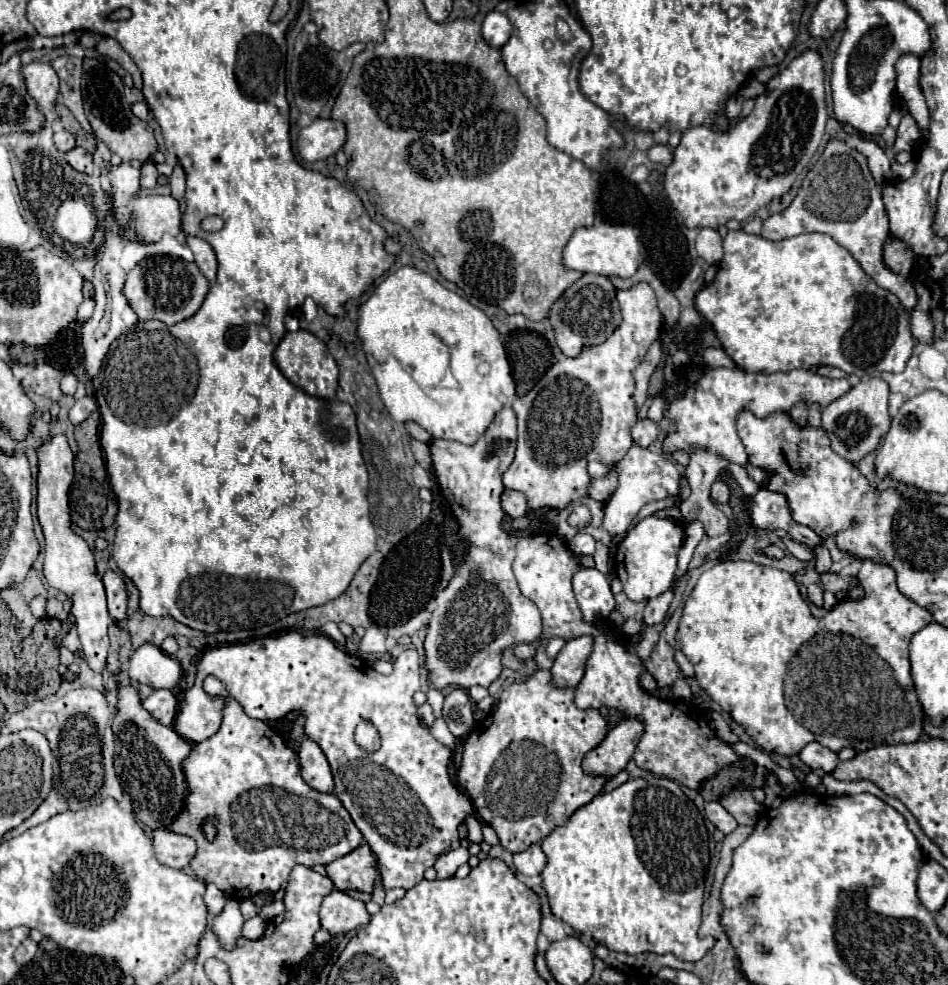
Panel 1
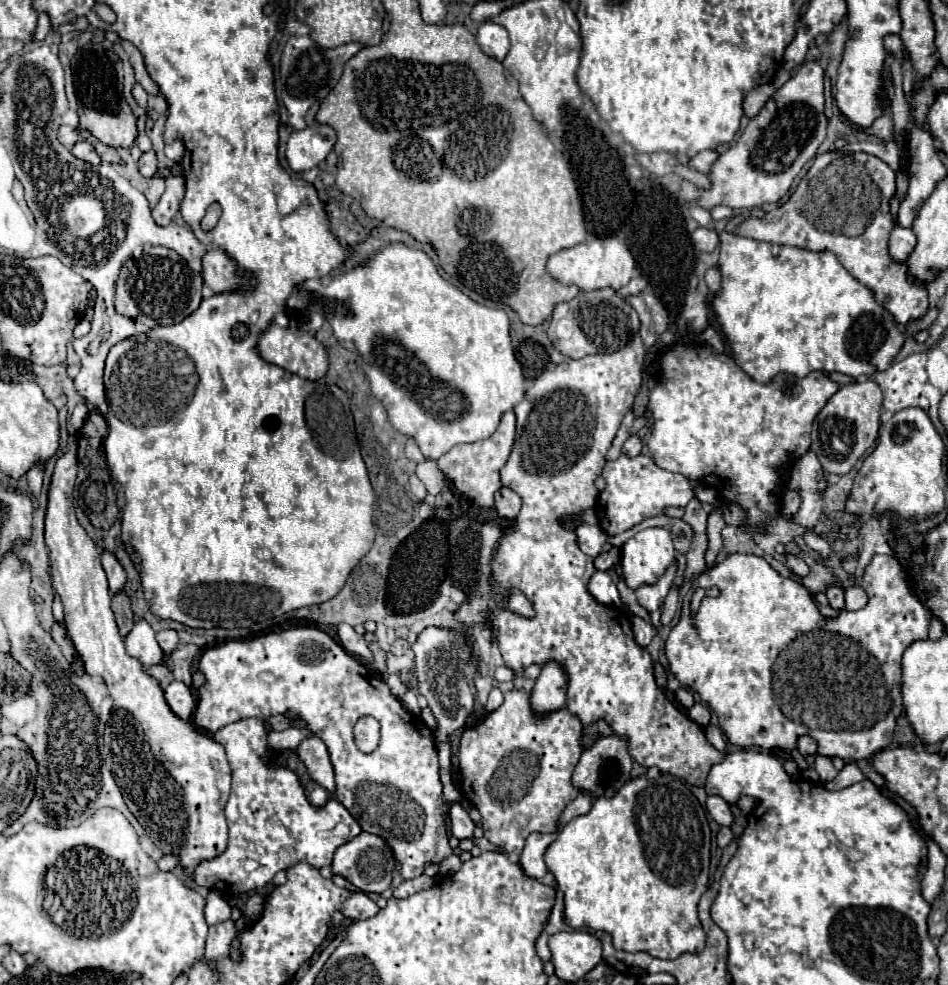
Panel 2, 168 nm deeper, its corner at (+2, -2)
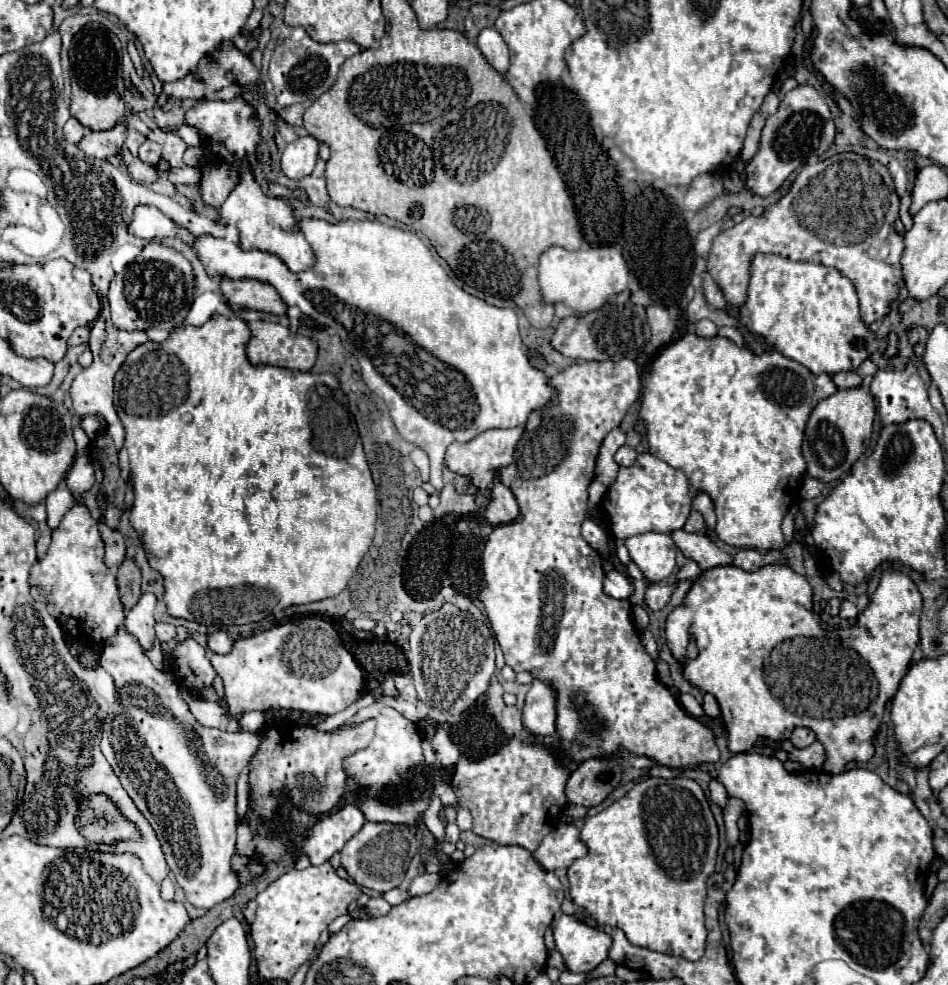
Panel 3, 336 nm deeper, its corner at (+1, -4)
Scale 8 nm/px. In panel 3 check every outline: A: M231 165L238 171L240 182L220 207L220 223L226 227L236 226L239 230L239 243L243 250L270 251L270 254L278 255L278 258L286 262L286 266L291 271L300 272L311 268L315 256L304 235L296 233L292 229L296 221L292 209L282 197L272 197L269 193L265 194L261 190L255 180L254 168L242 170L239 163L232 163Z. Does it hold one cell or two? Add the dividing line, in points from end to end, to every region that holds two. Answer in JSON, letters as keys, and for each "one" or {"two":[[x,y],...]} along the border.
{"A":"one"}

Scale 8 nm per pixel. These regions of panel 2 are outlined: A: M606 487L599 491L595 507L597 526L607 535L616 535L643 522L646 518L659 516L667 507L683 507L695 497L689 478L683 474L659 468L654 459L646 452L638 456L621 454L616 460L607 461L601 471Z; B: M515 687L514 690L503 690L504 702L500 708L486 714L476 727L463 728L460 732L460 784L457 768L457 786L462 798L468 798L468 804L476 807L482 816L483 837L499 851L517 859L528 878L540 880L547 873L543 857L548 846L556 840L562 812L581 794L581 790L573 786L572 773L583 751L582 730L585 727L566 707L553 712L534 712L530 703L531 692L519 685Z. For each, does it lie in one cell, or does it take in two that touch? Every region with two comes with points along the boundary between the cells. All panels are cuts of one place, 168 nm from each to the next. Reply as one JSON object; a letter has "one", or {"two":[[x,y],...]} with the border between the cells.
{"A":"one","B":{"two":[[556,833],[534,831],[525,840],[517,859]]}}

